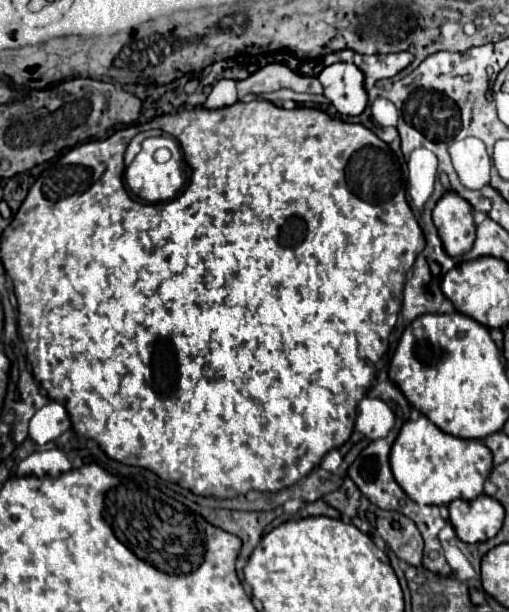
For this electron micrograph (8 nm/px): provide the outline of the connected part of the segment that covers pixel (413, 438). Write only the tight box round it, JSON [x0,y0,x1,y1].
[390,415,492,505]

